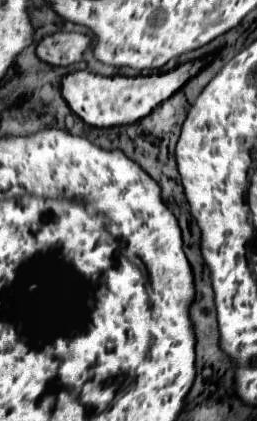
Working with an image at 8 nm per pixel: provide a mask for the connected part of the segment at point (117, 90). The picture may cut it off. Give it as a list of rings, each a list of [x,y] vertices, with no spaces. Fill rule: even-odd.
[[[211,54],[203,56],[203,60],[191,60],[185,64],[179,64],[177,68],[161,74],[151,76],[99,76],[87,70],[73,70],[61,78],[61,94],[69,108],[89,126],[95,128],[109,128],[109,126],[121,126],[131,124],[141,118],[145,118],[157,104],[171,98],[187,80],[191,80],[199,68],[203,68],[209,60],[213,60]]]

